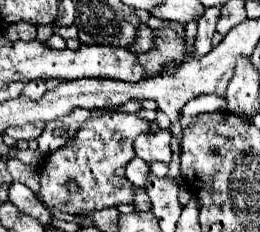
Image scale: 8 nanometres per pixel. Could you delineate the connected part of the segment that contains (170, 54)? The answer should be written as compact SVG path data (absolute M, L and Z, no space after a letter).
M166 22L160 30L156 30L158 40L154 40L154 48L150 48L146 54L140 54L138 60L146 72L156 76L172 62L182 62L186 52L184 42L184 24Z

